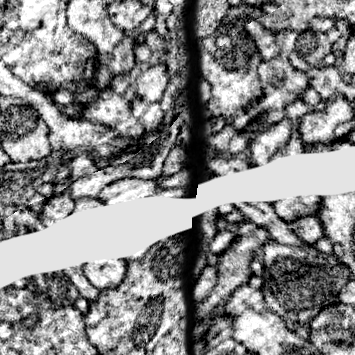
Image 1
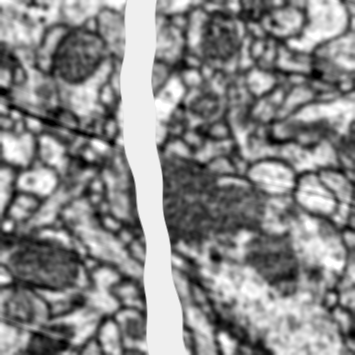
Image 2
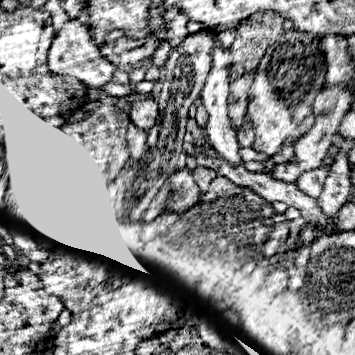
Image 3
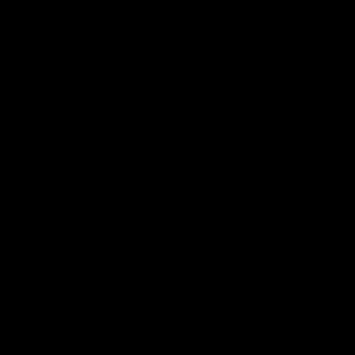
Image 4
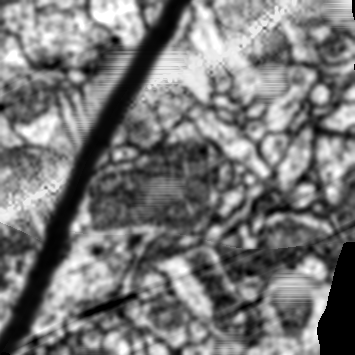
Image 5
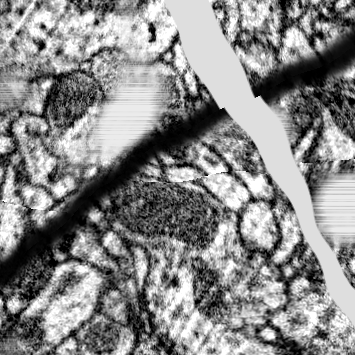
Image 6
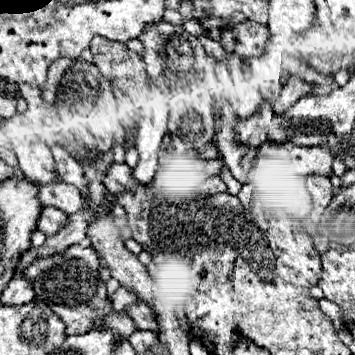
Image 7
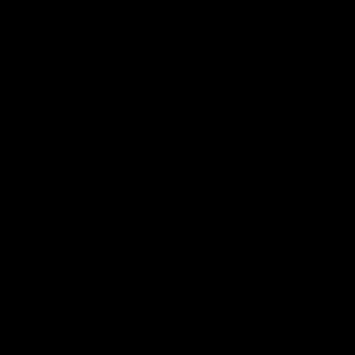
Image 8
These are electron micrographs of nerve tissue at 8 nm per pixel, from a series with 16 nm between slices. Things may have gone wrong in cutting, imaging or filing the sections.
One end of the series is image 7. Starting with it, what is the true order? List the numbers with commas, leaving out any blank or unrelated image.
7, 2, 1, 6, 3, 5

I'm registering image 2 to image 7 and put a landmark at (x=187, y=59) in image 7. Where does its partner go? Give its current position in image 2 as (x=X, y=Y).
(x=227, y=34)

